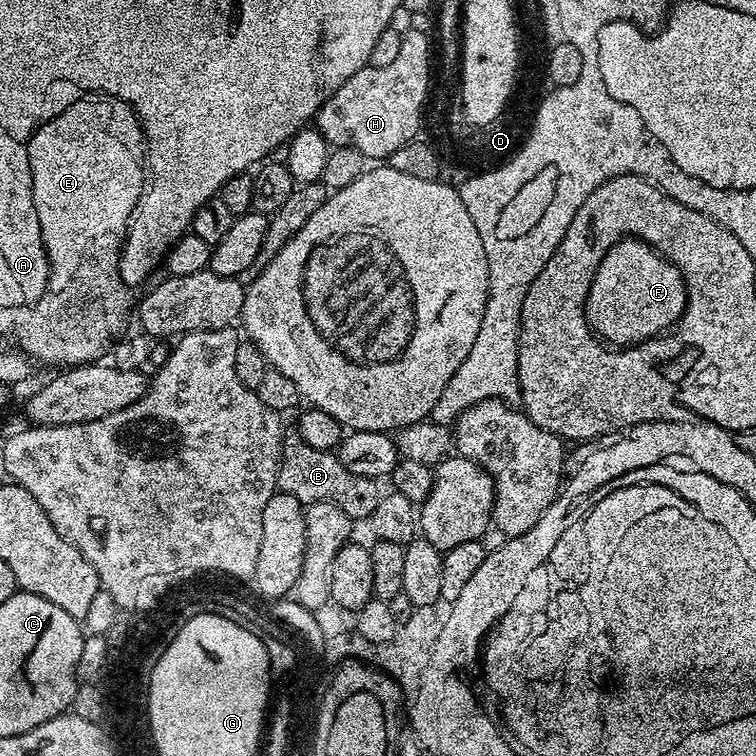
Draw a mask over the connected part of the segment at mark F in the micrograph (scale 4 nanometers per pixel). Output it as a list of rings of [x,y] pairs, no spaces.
[[[625,238],[604,255],[584,303],[588,325],[612,346],[631,346],[673,327],[684,313],[688,291],[678,268],[645,240]]]

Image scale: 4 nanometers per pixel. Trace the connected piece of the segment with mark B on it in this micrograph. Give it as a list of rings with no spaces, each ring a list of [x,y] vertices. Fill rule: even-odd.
[[[298,450],[298,458],[300,460],[292,460],[296,462],[292,470],[286,470],[284,467],[278,470],[284,472],[276,475],[276,487],[279,491],[294,494],[294,498],[298,498],[305,506],[314,502],[334,502],[334,506],[346,510],[346,514],[354,522],[367,521],[371,518],[374,506],[378,506],[382,495],[382,488],[376,485],[379,483],[373,477],[350,474],[350,470],[342,466],[340,457],[335,451],[316,450],[314,454],[314,450]]]

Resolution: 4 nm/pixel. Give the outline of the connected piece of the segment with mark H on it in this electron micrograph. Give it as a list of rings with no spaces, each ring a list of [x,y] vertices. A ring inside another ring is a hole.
[[[425,32],[402,35],[402,46],[390,66],[359,68],[332,97],[320,107],[314,117],[314,127],[335,147],[354,147],[369,161],[380,162],[406,146],[408,136],[415,131],[420,101],[423,100],[427,66],[434,60],[430,36]]]

